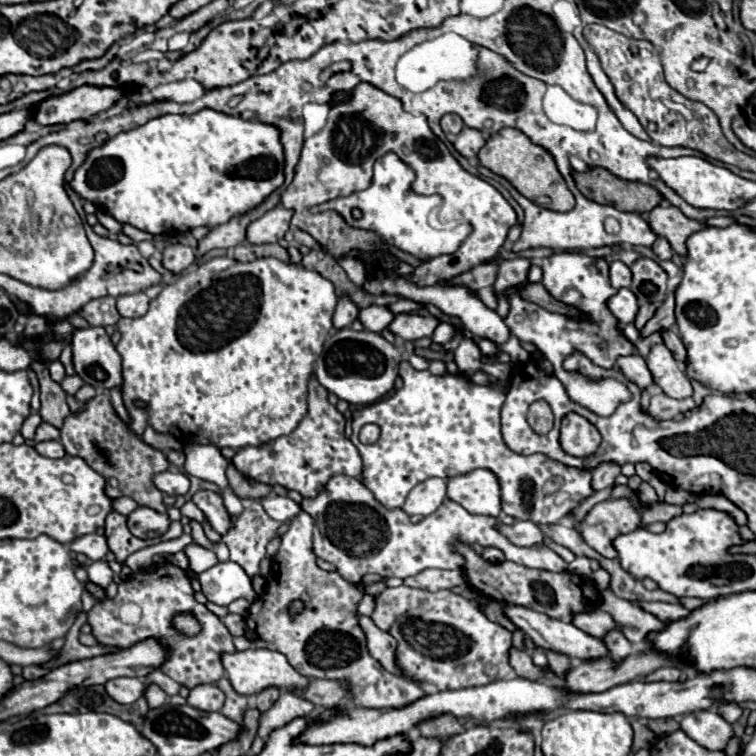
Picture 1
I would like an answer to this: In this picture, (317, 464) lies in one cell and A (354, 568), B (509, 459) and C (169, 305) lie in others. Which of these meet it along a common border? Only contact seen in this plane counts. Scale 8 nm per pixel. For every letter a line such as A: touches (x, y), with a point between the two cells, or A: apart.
A: touches (329, 480)
B: touches (358, 454)
C: touches (295, 426)

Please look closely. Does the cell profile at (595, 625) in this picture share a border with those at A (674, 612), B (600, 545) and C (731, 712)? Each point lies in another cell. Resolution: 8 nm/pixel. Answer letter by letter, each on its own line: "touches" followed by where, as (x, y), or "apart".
A: apart
B: apart
C: apart

